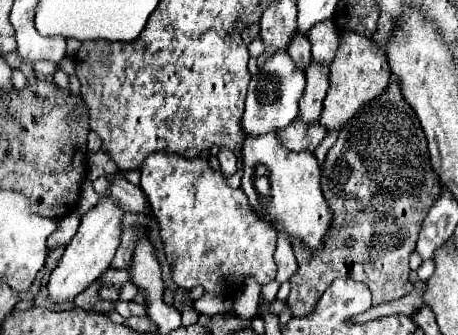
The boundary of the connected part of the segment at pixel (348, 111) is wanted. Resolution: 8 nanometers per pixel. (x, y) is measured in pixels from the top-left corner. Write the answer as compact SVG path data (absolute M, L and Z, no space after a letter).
M339 34L339 48L331 62L331 74L329 74L331 86L323 100L323 112L319 122L327 130L343 126L361 106L365 106L367 102L385 92L389 78L391 78L391 68L387 64L385 52L371 38L361 38L361 34Z

